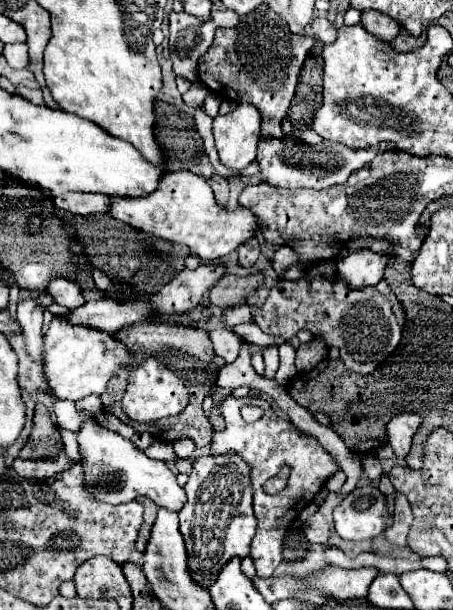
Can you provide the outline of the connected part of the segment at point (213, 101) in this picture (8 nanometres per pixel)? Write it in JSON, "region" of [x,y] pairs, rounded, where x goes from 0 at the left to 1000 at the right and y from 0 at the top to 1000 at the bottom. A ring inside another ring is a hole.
{"region":[[[461,151],[461,154],[457,154],[457,161],[453,161],[453,167],[448,167],[448,180],[453,180],[453,187],[466,190],[466,193],[475,193],[475,190],[481,189],[483,157],[479,157],[475,151]]]}

